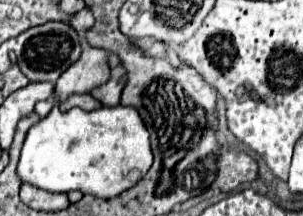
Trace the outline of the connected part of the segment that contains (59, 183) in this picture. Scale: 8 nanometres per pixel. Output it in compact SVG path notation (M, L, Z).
M116 105L116 107L98 107L94 111L82 111L74 107L66 113L54 107L44 119L40 119L26 133L26 141L18 163L18 175L24 183L36 185L38 189L44 191L68 193L72 189L78 189L82 193L108 199L134 187L148 173L150 165L152 165L152 151L148 129L144 127L144 121L140 119L134 107Z

